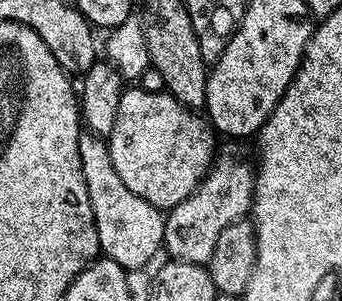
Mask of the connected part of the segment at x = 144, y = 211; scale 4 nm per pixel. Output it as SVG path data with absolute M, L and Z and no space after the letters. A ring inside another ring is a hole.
M94 133L80 134L79 152L85 189L89 189L89 205L93 205L100 252L125 269L146 268L147 262L155 254L160 254L163 245L164 212L149 205L145 197L137 197L137 193L133 193L133 189L127 188L125 181L117 177L117 169L113 169L111 164L111 148L106 138Z

